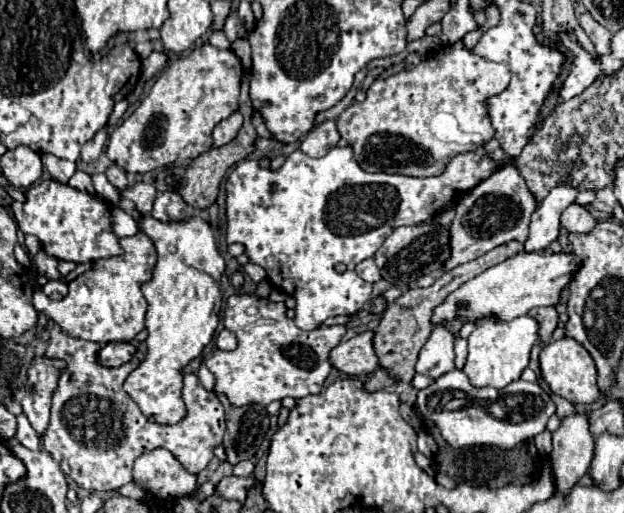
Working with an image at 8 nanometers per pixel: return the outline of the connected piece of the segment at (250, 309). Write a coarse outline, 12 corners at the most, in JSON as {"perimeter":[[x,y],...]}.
{"perimeter":[[228,298],[234,352],[204,364],[234,406],[318,394],[347,331]]}

